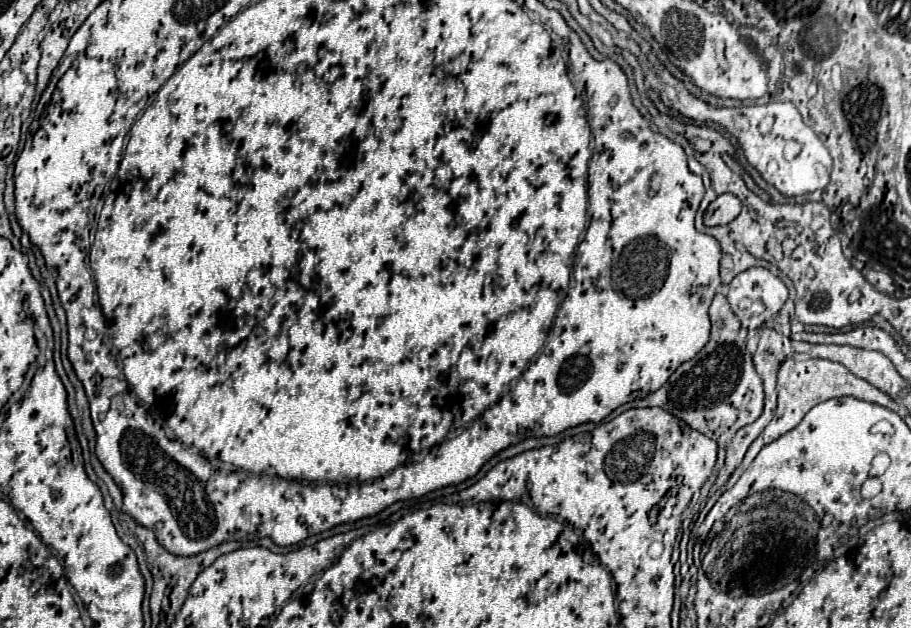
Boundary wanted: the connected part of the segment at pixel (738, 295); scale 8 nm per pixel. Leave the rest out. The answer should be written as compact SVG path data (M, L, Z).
M748 268L748 270L744 270L744 274L738 274L730 282L730 289L727 295L730 308L740 318L742 326L750 328L750 330L764 326L764 322L770 320L784 306L786 298L788 298L788 288L768 268Z

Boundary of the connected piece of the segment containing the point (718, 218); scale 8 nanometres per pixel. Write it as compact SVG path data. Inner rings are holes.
M720 194L704 212L706 226L722 226L740 214L740 200L734 194Z

